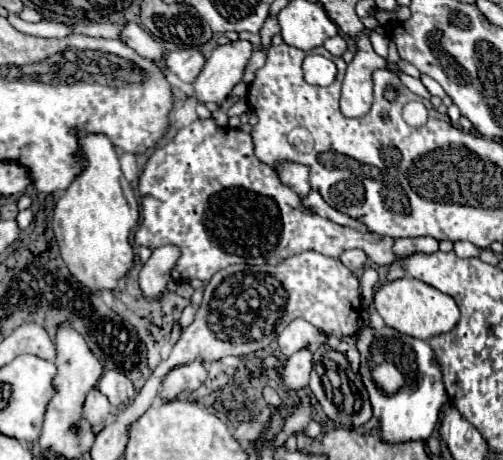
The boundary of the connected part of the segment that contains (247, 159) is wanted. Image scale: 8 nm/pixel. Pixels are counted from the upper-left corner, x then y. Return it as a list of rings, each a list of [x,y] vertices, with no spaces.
[[[196,119],[192,125],[180,129],[170,143],[156,147],[140,173],[138,191],[142,201],[142,221],[134,233],[134,241],[136,245],[144,245],[148,249],[158,249],[160,245],[176,245],[180,249],[180,257],[172,269],[174,281],[200,279],[206,283],[216,271],[234,263],[276,265],[282,259],[310,249],[326,257],[340,259],[342,251],[358,247],[376,265],[390,265],[396,259],[392,253],[392,237],[360,233],[312,213],[302,205],[302,199],[280,181],[272,167],[256,159],[252,137],[248,133],[240,129],[218,127],[212,119]]]

